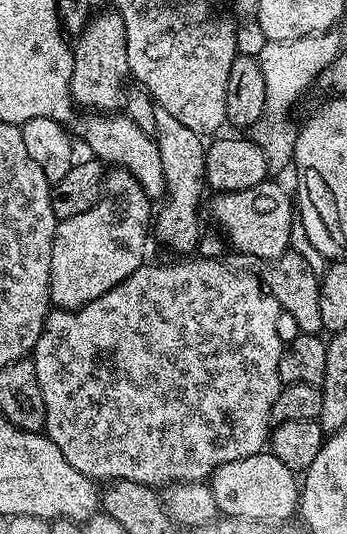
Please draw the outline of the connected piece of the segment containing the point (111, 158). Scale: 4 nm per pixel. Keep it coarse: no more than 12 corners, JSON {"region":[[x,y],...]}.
{"region":[[84,112],[75,137],[163,199],[155,137],[123,112]]}

